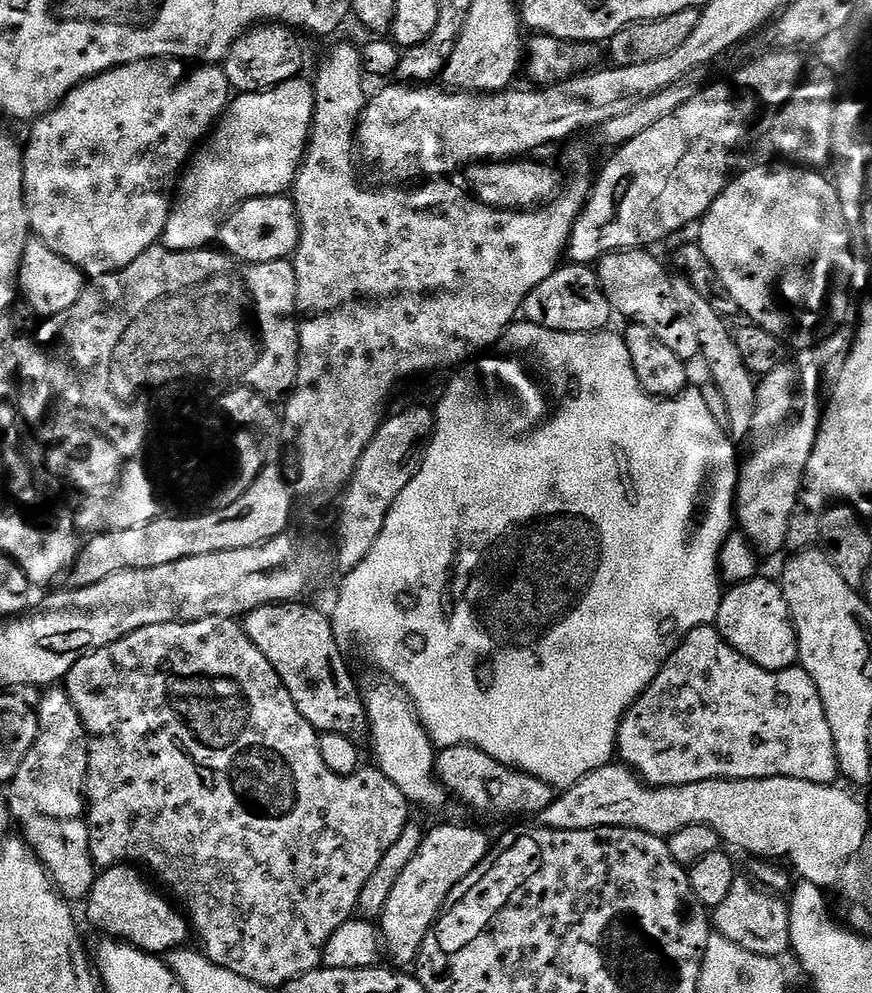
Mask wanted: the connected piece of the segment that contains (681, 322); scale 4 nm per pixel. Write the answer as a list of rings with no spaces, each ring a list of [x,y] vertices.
[[[631,248],[625,252],[611,252],[595,265],[596,277],[600,279],[602,290],[610,302],[613,313],[617,317],[625,316],[625,321],[646,326],[646,330],[654,330],[678,358],[686,362],[701,355],[698,330],[694,330],[694,322],[690,322],[688,311],[678,302],[672,289],[673,277],[668,276],[666,269],[660,265],[656,256],[643,248]]]

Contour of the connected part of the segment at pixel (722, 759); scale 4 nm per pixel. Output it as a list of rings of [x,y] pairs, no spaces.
[[[715,627],[695,628],[684,636],[684,642],[674,650],[674,654],[656,675],[656,681],[645,690],[630,706],[627,714],[620,719],[620,729],[616,735],[616,750],[619,759],[647,785],[654,788],[673,788],[707,780],[761,780],[762,778],[798,778],[815,784],[832,784],[837,779],[840,767],[834,754],[834,734],[830,734],[830,722],[826,722],[826,710],[814,682],[806,670],[793,666],[781,672],[767,672],[742,654],[738,654],[716,631]]]

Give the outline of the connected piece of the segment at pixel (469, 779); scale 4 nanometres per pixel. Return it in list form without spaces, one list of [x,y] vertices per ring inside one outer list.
[[[469,744],[439,749],[436,754],[436,774],[440,783],[455,799],[457,796],[466,807],[473,808],[484,816],[536,818],[554,799],[554,790],[546,782],[521,772],[518,768],[511,768],[509,764],[498,762],[490,758],[490,754]]]

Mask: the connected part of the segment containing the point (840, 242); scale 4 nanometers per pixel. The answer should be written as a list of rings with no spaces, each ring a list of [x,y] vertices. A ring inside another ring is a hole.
[[[752,168],[740,177],[737,175],[698,224],[698,245],[709,259],[719,286],[725,288],[726,296],[753,320],[756,328],[764,328],[781,338],[787,337],[787,332],[795,326],[796,308],[814,299],[832,276],[839,272],[848,274],[852,264],[850,234],[833,181],[827,175],[819,176],[821,173],[816,170],[802,171]]]

